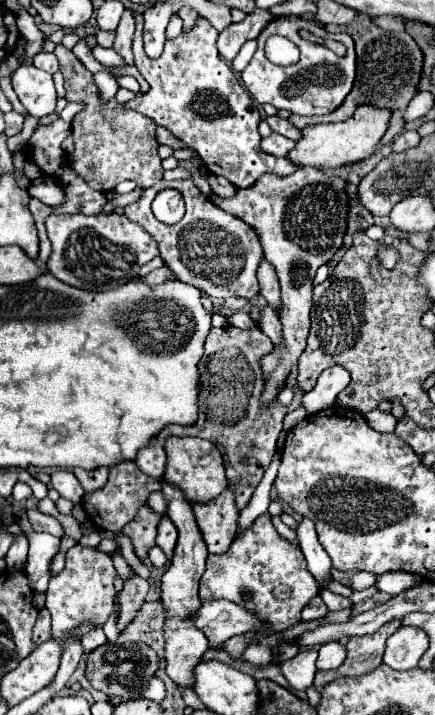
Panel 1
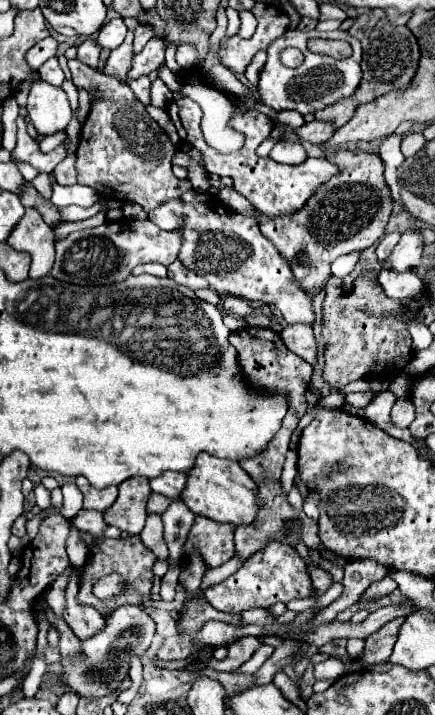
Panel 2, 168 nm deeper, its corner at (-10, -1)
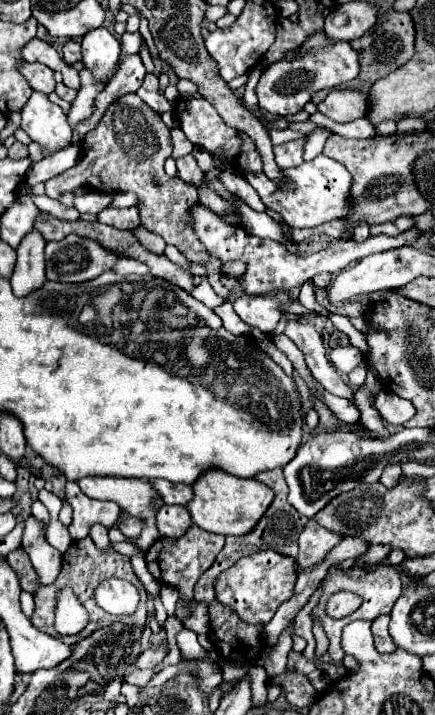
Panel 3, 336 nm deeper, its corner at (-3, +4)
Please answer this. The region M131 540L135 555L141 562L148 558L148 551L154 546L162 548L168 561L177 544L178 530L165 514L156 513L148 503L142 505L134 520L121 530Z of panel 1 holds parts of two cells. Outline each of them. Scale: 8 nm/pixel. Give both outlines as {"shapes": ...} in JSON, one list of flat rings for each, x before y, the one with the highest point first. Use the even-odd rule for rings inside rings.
{"shapes":[[[148,503,142,505,134,520,122,528,123,534,131,540,135,555,141,562,148,558,148,551,156,546,158,525,165,514,156,513]],[[163,517,158,525,157,537,156,537,156,546,162,548,165,555,167,555,168,561,171,560,171,557,174,553,174,548,177,544,178,539,178,530,176,526,168,517]]]}

